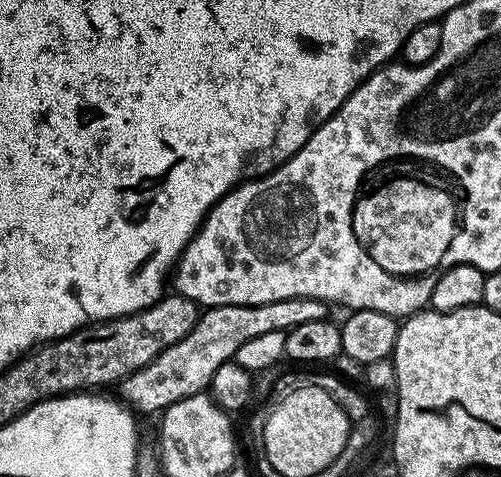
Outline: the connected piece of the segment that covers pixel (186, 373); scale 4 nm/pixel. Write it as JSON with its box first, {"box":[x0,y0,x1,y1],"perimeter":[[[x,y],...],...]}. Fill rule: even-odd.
{"box":[118,298,328,414],"perimeter":[[[281,298],[281,302],[265,302],[261,306],[217,306],[206,309],[193,330],[181,338],[181,342],[169,346],[157,354],[153,362],[119,381],[118,395],[122,403],[136,413],[161,414],[173,406],[173,402],[181,402],[181,398],[193,398],[198,392],[207,392],[213,374],[217,374],[220,366],[232,363],[237,350],[241,350],[245,342],[258,338],[260,334],[269,334],[272,330],[288,333],[304,322],[326,320],[328,316],[328,305],[317,298]]]}

